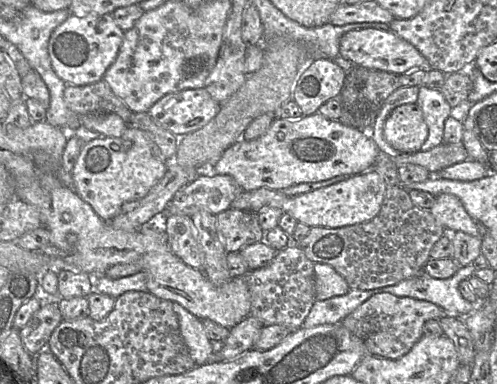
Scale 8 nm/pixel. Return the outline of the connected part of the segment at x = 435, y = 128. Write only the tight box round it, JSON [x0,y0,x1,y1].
[417,86,454,151]

